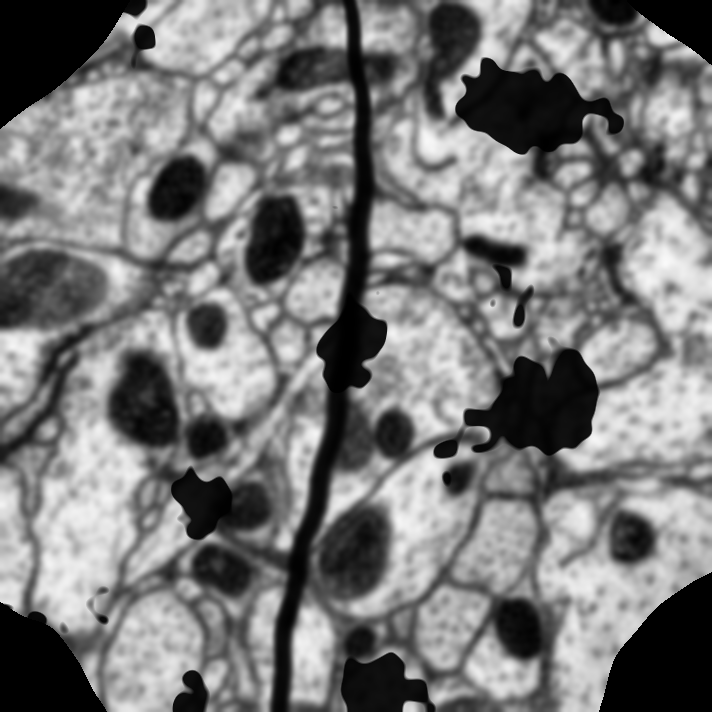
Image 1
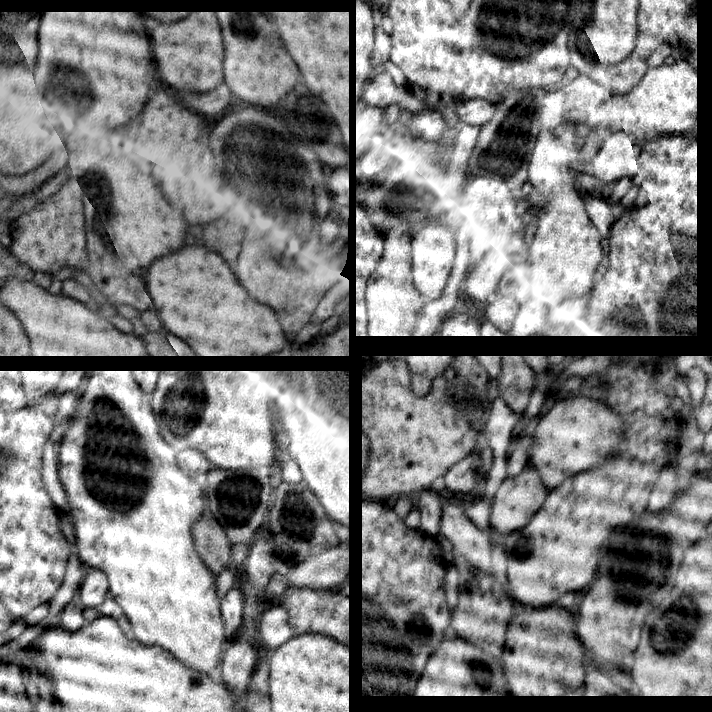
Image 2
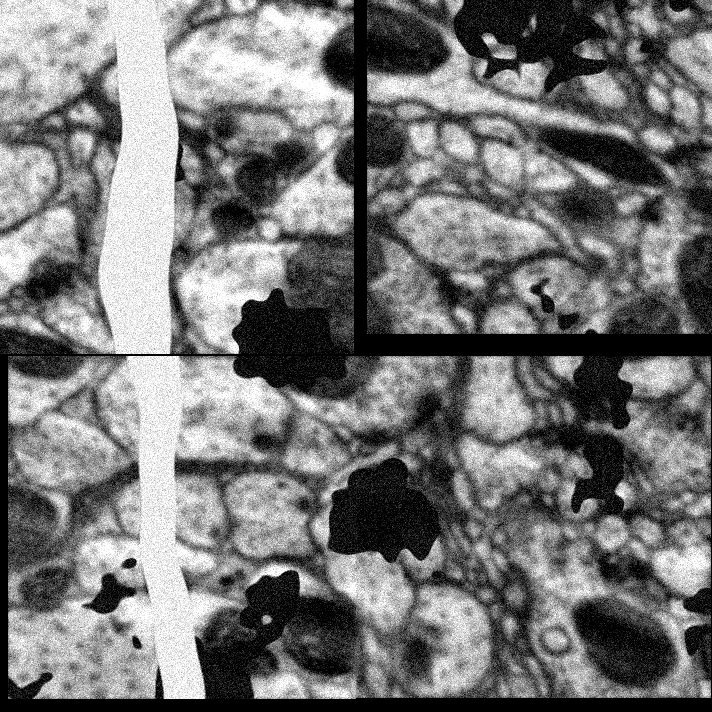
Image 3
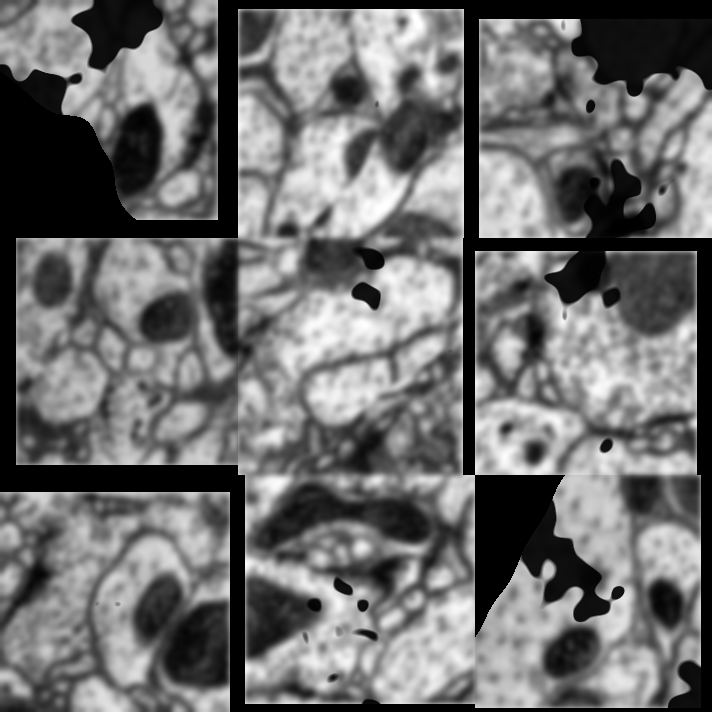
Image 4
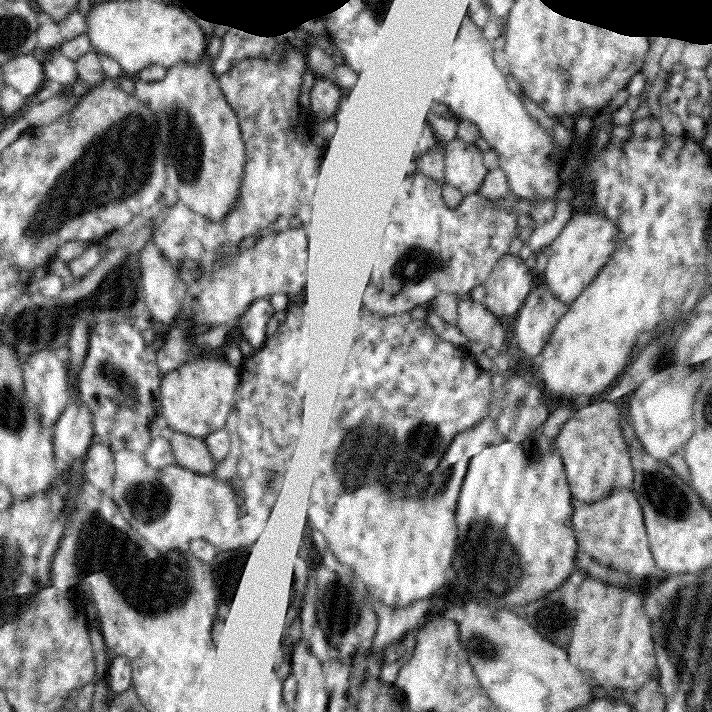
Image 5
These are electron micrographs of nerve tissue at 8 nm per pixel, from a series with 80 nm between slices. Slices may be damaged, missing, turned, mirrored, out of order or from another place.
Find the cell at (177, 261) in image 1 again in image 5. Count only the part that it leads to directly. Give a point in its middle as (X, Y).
(73, 433)

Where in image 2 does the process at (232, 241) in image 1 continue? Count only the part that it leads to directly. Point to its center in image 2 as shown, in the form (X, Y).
(490, 210)

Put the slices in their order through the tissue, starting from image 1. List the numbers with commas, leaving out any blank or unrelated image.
1, 5, 4, 2, 3

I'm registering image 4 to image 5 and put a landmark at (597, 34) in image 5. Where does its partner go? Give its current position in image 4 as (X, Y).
(22, 53)

